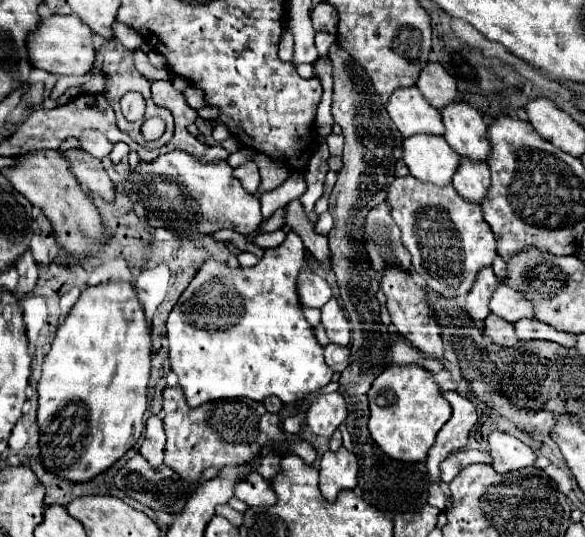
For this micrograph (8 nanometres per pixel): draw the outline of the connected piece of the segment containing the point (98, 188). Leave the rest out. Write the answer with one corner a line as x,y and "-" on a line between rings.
70,150
64,152
64,156
68,158
72,172
78,176
78,180
96,196
104,198
106,202
112,202
116,192
114,192
114,184
108,178
106,170
102,168
102,162
98,158
92,158
88,152
84,150

